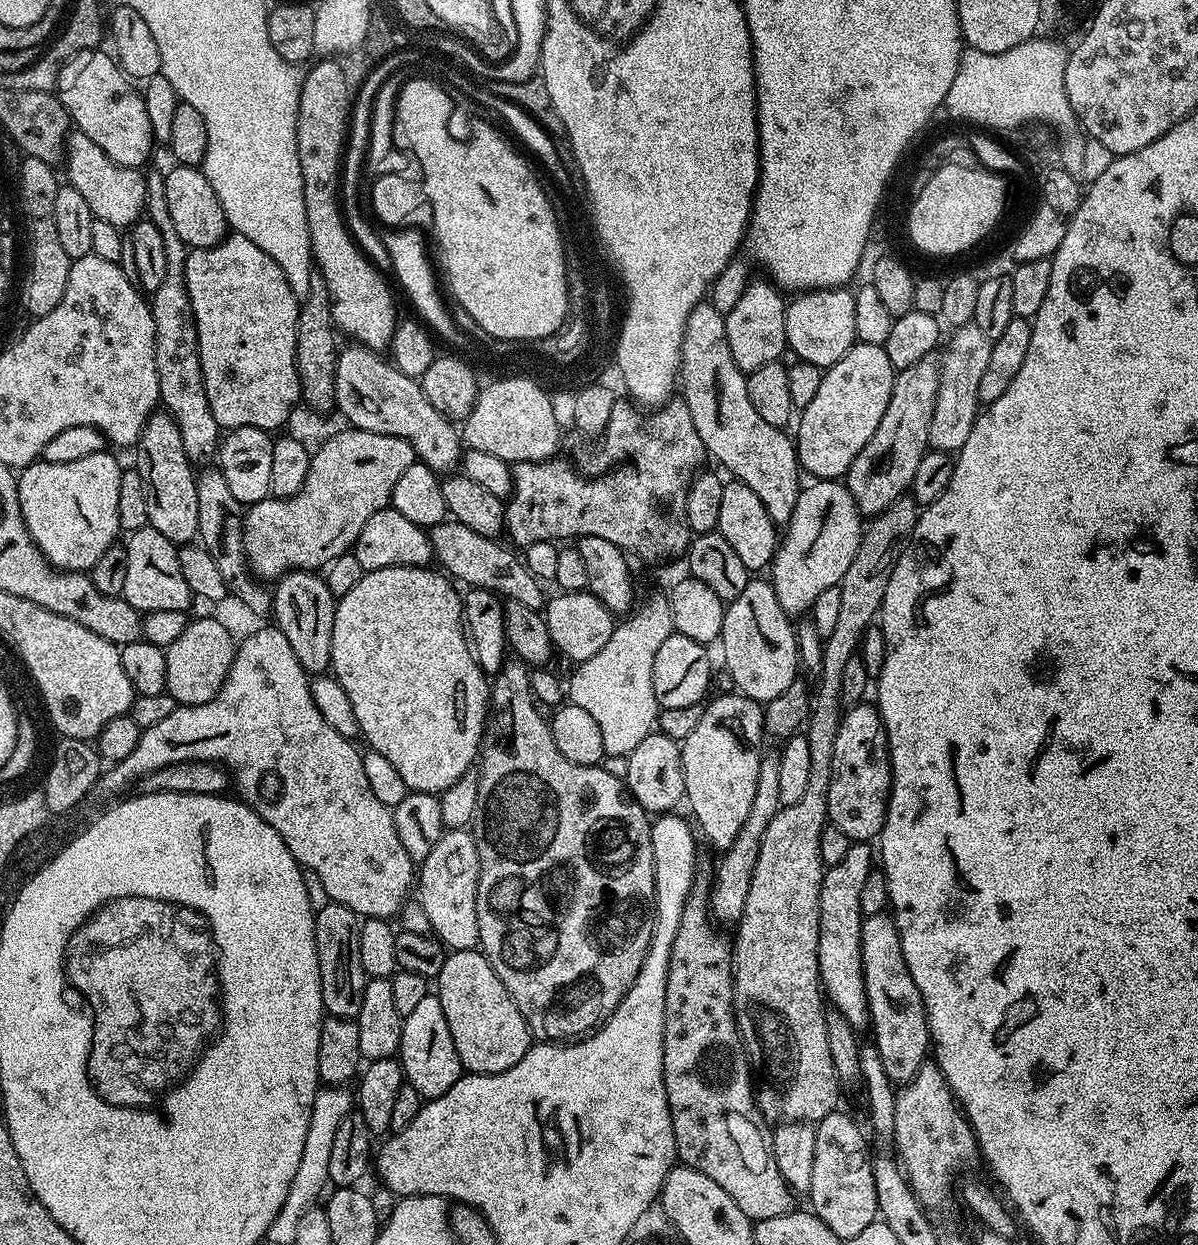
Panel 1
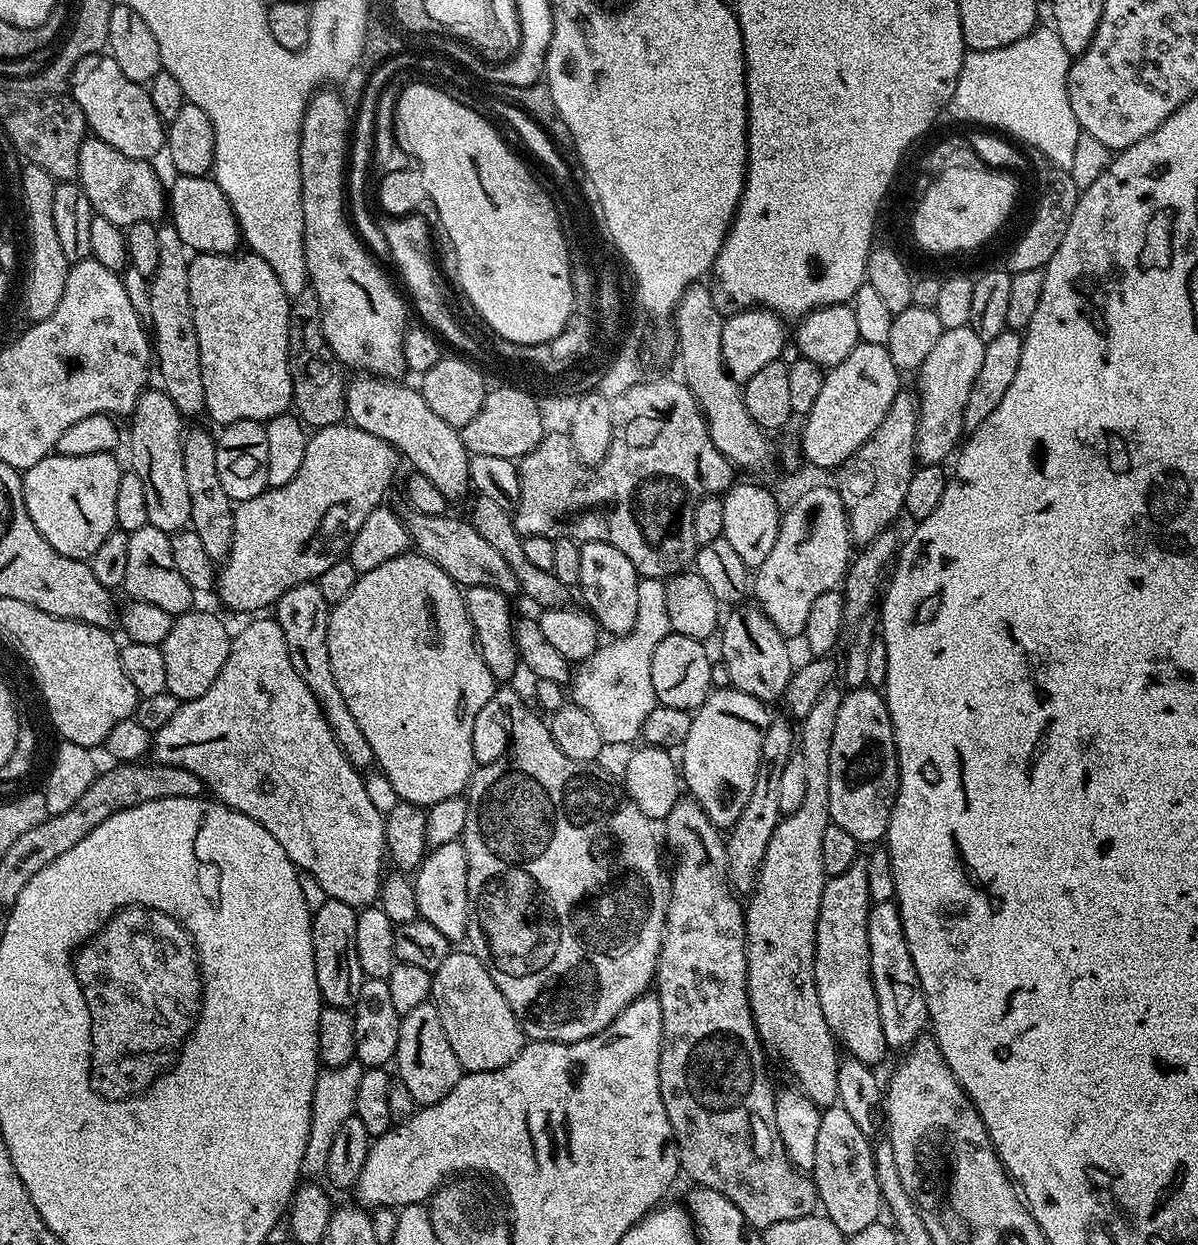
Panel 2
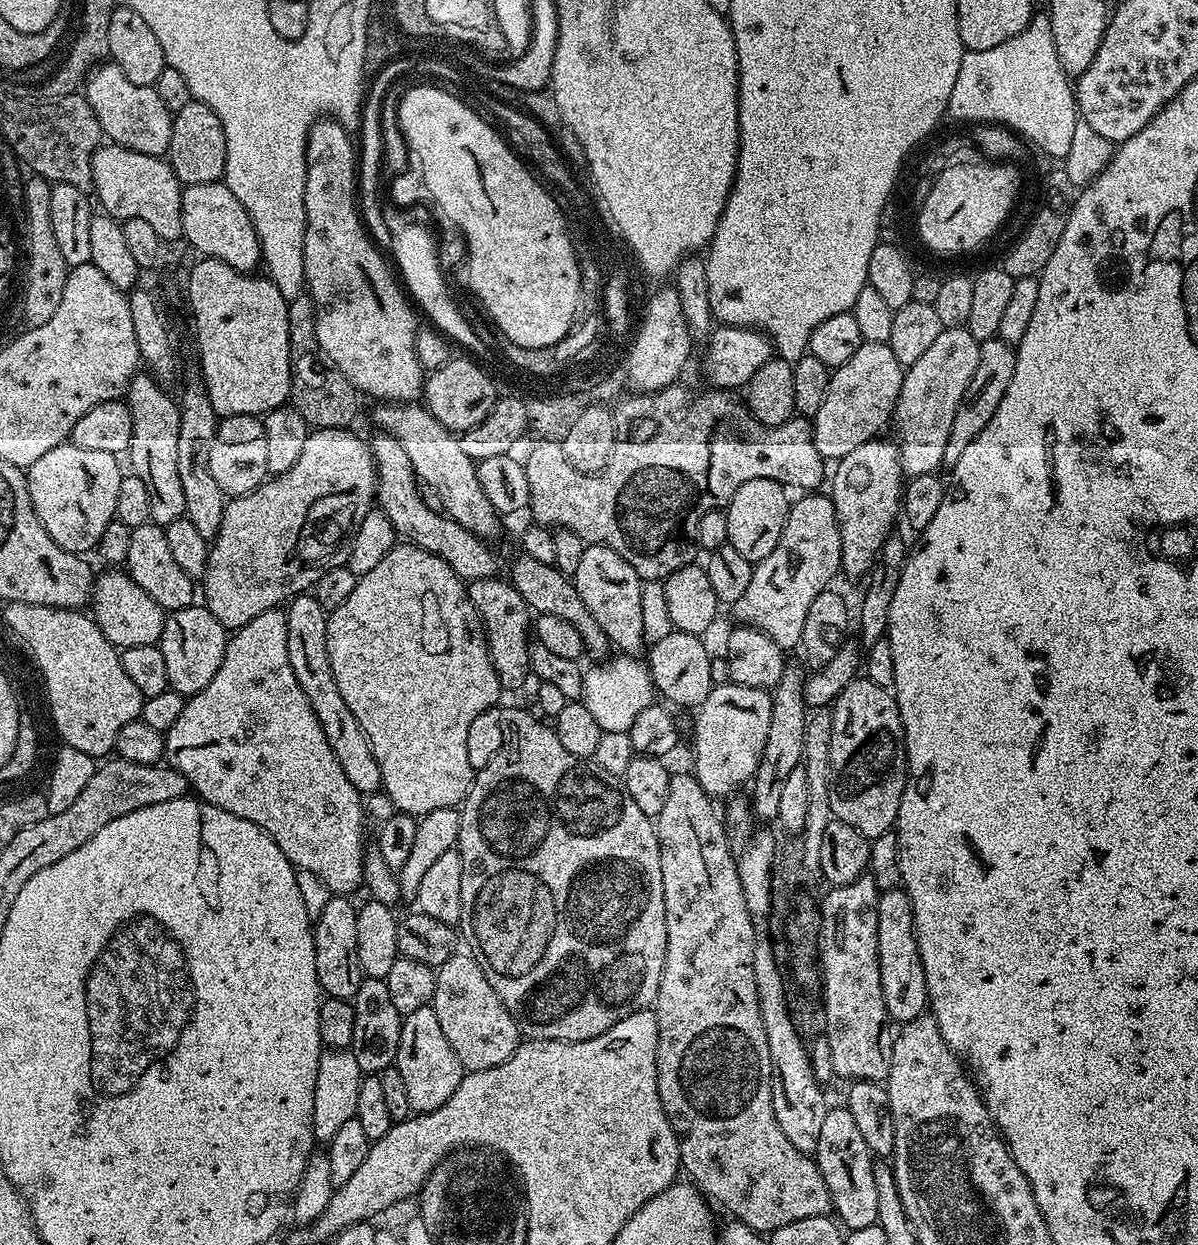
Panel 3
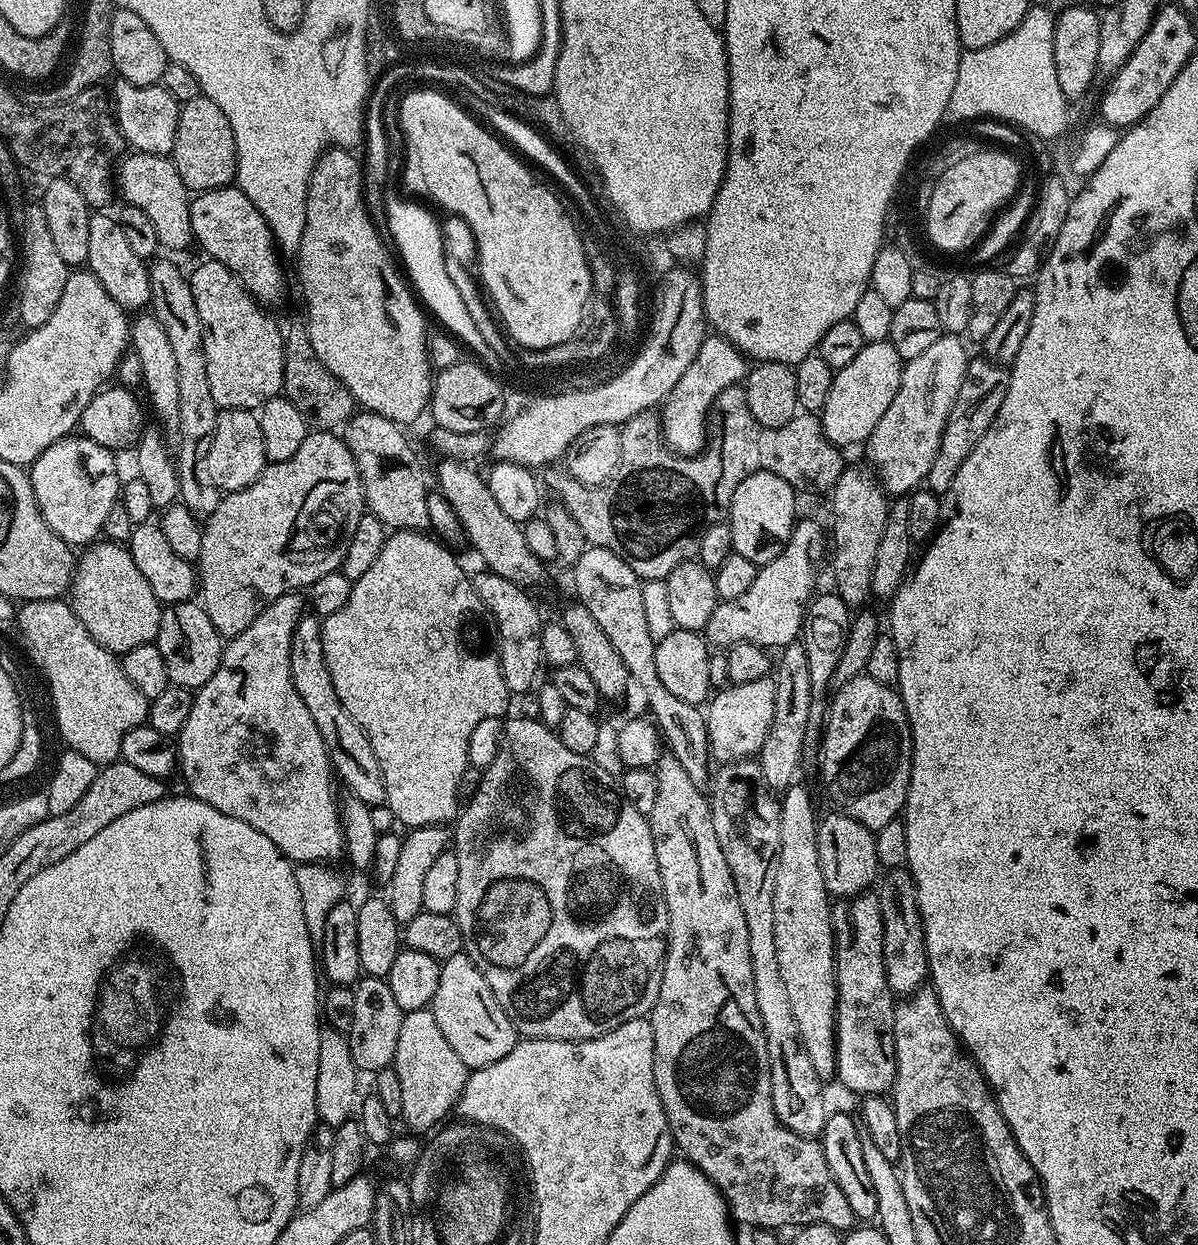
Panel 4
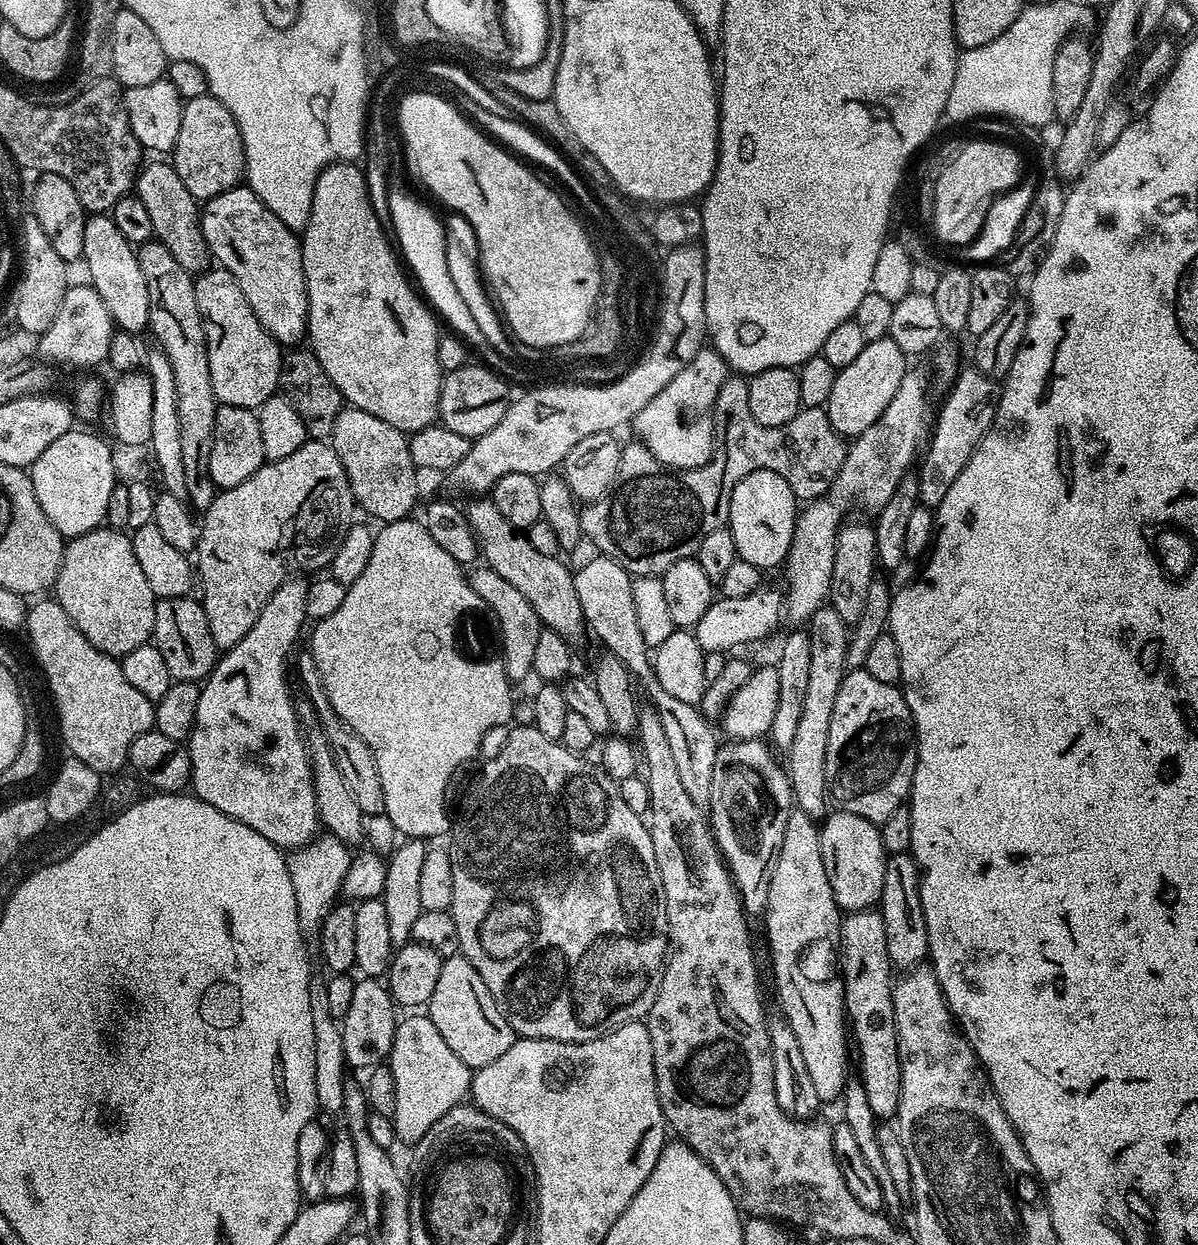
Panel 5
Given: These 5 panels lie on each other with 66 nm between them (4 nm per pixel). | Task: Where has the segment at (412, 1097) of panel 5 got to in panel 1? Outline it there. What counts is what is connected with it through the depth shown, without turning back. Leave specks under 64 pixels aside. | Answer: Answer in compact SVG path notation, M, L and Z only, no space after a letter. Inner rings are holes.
M430 994L409 1016L403 1017L402 1038L398 1059L404 1068L404 1079L425 1101L438 1098L454 1086L462 1075L458 1050L454 1050L454 1038L450 1038L450 1026L446 1026L446 1014L442 1014L442 1002Z

